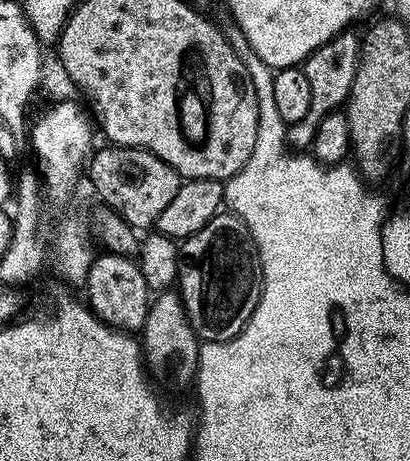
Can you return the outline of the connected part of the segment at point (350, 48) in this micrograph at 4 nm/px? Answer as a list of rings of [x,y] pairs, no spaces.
[[[346,30],[334,40],[329,40],[322,48],[312,52],[303,61],[305,73],[311,82],[311,110],[307,118],[303,118],[298,124],[288,125],[287,140],[294,149],[308,149],[312,145],[320,122],[331,113],[338,111],[348,101],[361,61],[361,42],[360,35],[356,36],[353,30]]]

